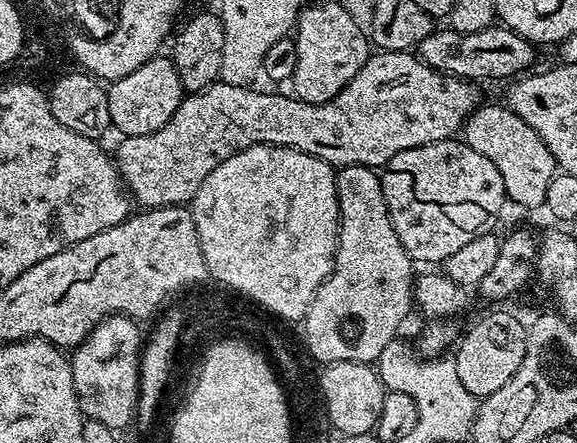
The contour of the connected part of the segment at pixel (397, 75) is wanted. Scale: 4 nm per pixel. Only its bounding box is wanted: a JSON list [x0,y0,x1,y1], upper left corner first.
[116,51,480,209]

